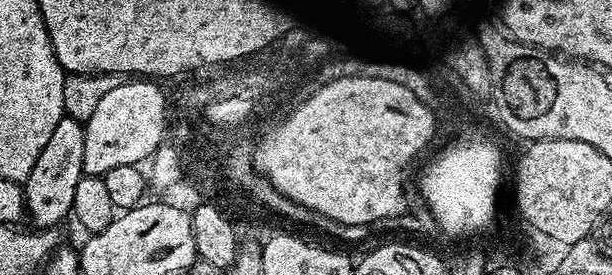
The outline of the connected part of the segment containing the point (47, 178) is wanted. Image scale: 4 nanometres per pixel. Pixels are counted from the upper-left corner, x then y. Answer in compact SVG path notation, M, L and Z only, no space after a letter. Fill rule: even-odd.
M64 116L61 122L51 131L51 139L47 139L47 147L39 151L39 159L35 159L35 167L31 167L31 175L23 183L25 191L25 208L28 220L34 221L41 229L49 229L57 225L73 212L75 203L75 187L79 187L79 179L85 173L83 167L83 135L85 126L73 117Z

